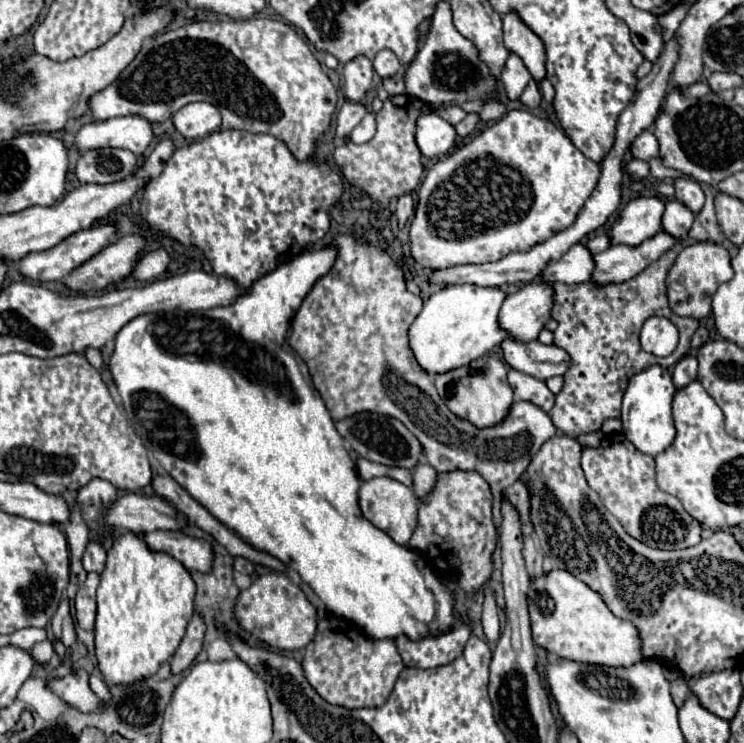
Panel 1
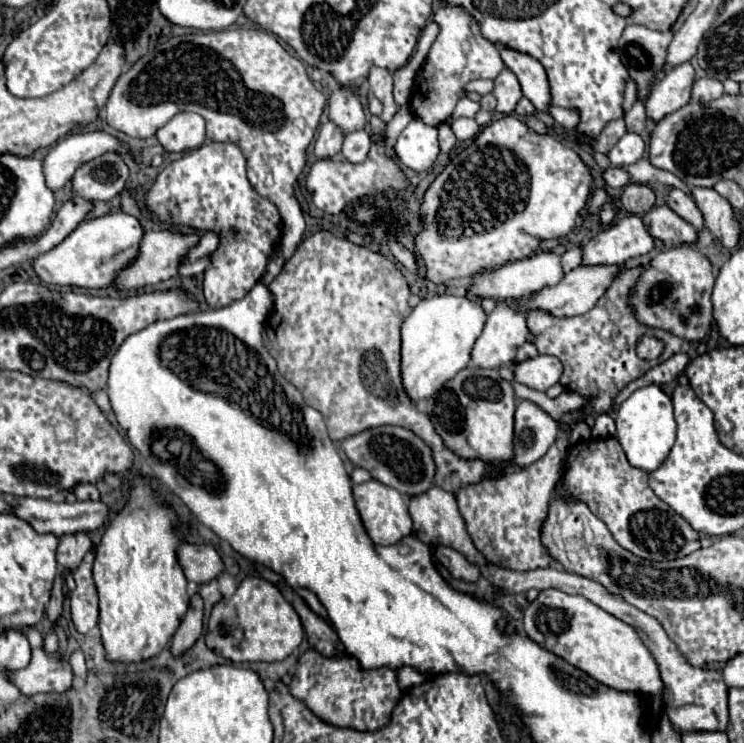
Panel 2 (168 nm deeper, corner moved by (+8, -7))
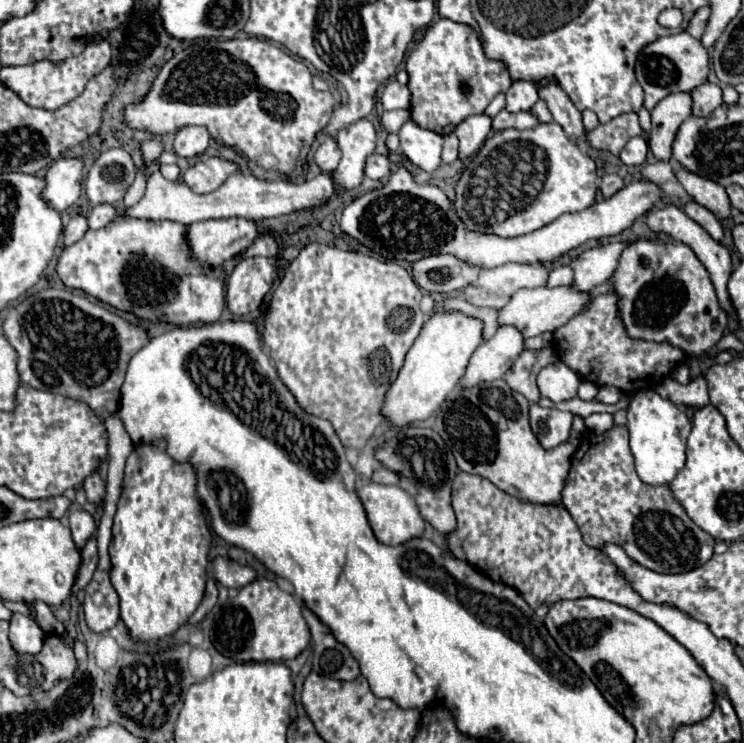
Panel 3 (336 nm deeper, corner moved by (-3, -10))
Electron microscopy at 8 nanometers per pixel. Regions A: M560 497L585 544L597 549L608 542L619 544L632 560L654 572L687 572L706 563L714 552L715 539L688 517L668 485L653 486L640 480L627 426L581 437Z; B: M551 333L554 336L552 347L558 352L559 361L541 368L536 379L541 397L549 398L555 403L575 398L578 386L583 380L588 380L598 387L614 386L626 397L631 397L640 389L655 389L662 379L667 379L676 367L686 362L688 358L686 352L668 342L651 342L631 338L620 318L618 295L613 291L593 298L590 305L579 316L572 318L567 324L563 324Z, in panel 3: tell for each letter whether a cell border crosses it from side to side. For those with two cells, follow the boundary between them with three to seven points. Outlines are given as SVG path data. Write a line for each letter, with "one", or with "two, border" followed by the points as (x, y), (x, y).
A: one
B: two, border (559, 361), (565, 363), (581, 380)

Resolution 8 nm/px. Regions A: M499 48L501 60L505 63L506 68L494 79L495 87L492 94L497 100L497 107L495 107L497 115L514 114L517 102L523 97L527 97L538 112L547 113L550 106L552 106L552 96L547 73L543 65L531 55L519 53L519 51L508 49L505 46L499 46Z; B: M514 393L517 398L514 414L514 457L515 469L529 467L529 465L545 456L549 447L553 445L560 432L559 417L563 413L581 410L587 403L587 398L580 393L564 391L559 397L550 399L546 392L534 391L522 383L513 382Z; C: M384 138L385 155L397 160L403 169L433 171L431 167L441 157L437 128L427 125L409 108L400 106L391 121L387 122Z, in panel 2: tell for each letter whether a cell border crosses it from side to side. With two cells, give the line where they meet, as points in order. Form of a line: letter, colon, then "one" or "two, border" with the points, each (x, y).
A: two, border (506, 68), (516, 76), (524, 96)
B: two, border (517, 400), (522, 398), (531, 400), (557, 420)
C: two, border (414, 118), (400, 131), (395, 141), (394, 150), (397, 159)

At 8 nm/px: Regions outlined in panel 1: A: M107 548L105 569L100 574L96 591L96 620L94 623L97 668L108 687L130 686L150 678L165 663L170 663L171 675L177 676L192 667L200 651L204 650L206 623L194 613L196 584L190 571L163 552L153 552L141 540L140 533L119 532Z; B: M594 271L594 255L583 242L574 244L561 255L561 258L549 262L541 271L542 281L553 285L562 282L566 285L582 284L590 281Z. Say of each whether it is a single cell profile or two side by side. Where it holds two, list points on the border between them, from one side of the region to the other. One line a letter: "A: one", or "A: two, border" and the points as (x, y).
A: two, border (194, 613), (186, 625), (181, 641), (169, 659), (170, 662)
B: one

